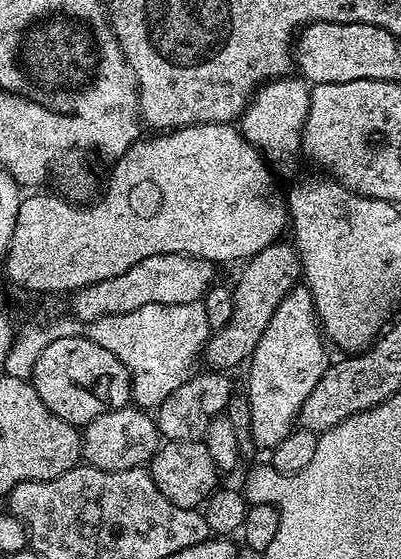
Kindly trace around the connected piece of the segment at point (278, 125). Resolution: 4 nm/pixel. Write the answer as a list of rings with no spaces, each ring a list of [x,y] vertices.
[[[300,77],[270,79],[260,84],[241,114],[241,134],[266,157],[295,154],[301,147],[301,129],[309,112],[310,90],[310,84]]]

